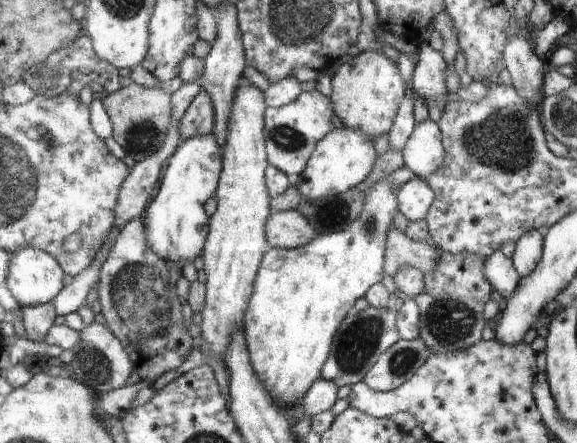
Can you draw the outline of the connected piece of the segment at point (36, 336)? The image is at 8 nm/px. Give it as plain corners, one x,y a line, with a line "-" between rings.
48,302
38,306
23,306
21,310
26,338
32,342
44,342
57,317
54,305

